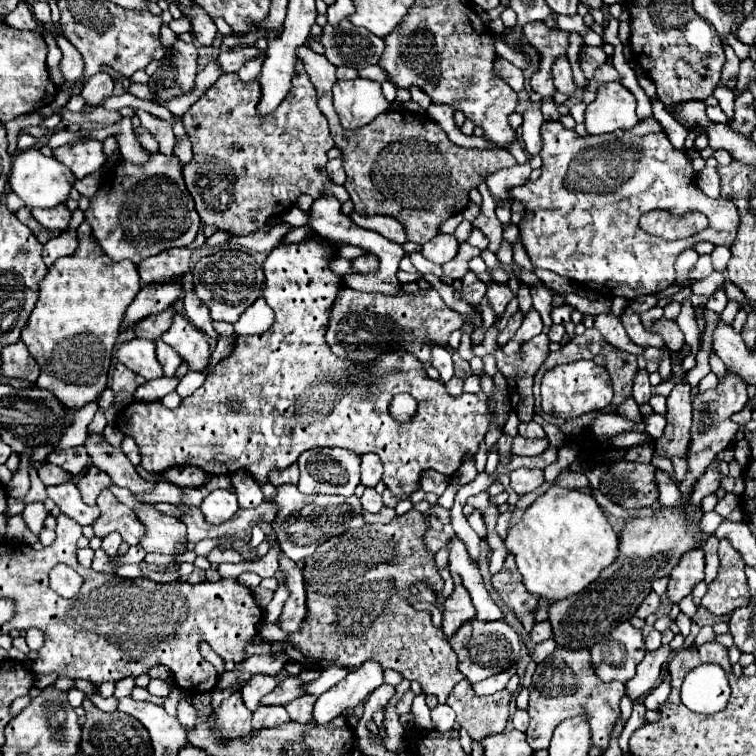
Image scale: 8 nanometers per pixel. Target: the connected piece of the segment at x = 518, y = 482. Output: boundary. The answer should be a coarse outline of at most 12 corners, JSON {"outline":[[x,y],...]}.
{"outline":[[541,469],[511,471],[511,489],[523,497],[543,483]]}

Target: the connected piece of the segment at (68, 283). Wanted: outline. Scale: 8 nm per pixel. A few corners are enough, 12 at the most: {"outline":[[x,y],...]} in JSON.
{"outline":[[79,225],[21,341],[71,409],[105,391],[137,267]]}

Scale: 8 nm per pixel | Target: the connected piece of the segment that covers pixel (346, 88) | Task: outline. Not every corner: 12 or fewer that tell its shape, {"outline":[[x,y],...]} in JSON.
{"outline":[[361,77],[333,85],[345,129],[359,129],[391,107],[381,83]]}

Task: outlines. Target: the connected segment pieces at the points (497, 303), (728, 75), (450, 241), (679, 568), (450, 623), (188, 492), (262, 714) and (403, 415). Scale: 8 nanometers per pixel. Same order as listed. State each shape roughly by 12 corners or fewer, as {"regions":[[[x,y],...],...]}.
{"regions":[[[491,281],[487,287],[489,307],[499,317],[513,299],[507,283]],[[723,45],[725,65],[723,79],[729,81],[739,75],[741,61],[733,53],[733,47]],[[435,235],[423,245],[425,259],[445,265],[457,255],[455,235]],[[703,549],[681,555],[669,577],[679,603],[703,579]],[[463,585],[445,601],[443,633],[457,629],[475,619],[475,607]],[[199,488],[183,489],[181,503],[200,506],[204,492]],[[285,707],[253,711],[253,729],[279,727],[291,717]],[[411,395],[393,397],[391,415],[409,421],[417,409]]]}

